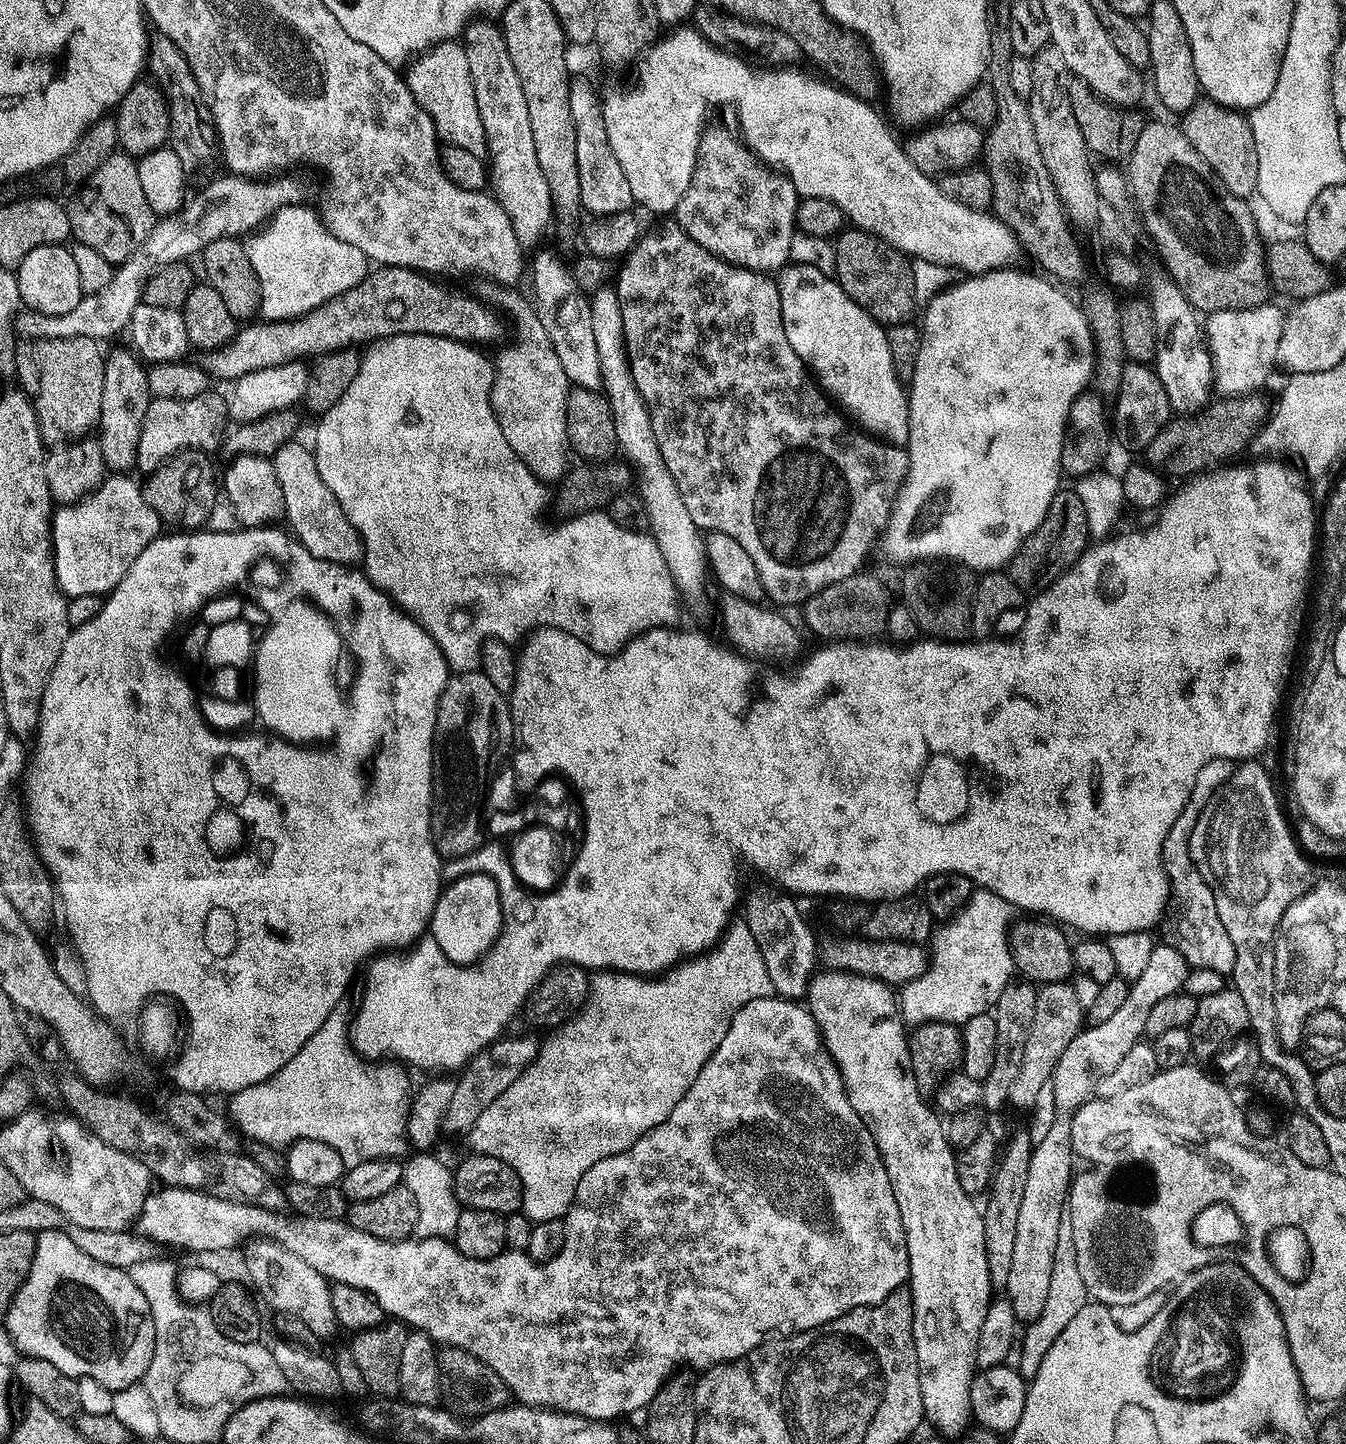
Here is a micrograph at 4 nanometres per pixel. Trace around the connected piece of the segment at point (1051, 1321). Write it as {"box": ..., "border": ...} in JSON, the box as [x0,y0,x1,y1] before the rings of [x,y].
{"box":[1018,1212,1088,1378],"border":[[[1068,1212],[1062,1214],[1062,1221],[1059,1222],[1058,1241],[1054,1248],[1053,1269],[1050,1272],[1049,1293],[1046,1294],[1045,1309],[1042,1314],[1032,1324],[1027,1325],[1026,1334],[1020,1340],[1020,1364],[1018,1370],[1026,1378],[1036,1376],[1038,1366],[1042,1364],[1042,1359],[1046,1358],[1048,1350],[1066,1328],[1067,1323],[1078,1314],[1082,1306],[1088,1302],[1088,1295],[1085,1290],[1085,1283],[1082,1274],[1078,1271],[1077,1255],[1075,1253],[1074,1232],[1070,1225]]]}

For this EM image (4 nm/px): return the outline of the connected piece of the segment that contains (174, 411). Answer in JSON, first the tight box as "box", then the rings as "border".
{"box":[135,390,229,474],"border":[[[215,390],[203,392],[189,400],[153,399],[146,410],[146,418],[140,424],[135,467],[141,468],[141,473],[147,474],[177,452],[199,450],[209,454],[215,453],[215,448],[217,451],[223,445],[229,424],[225,397],[220,397]]]}

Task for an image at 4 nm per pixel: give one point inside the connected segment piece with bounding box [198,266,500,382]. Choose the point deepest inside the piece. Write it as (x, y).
(387, 302)

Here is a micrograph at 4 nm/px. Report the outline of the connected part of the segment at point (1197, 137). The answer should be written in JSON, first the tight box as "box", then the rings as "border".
{"box":[1182,98,1258,197],"border":[[[1200,98],[1183,113],[1182,120],[1184,137],[1190,146],[1194,146],[1194,150],[1198,150],[1198,154],[1202,154],[1226,190],[1235,196],[1251,197],[1258,182],[1258,150],[1249,117],[1243,111],[1223,108],[1210,99]]]}

